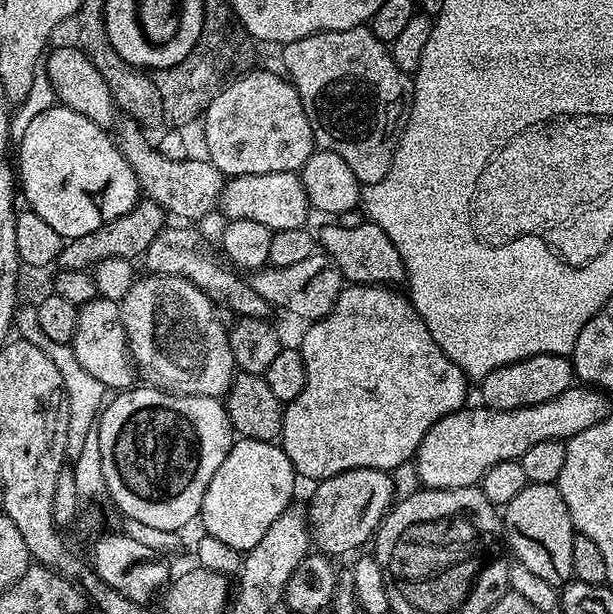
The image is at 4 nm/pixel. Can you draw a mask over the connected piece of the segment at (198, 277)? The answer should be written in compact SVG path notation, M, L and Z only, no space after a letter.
M164 227L157 235L157 239L153 239L153 243L149 243L147 252L141 258L142 264L147 264L146 272L161 276L179 276L193 282L208 296L214 306L224 305L229 307L235 313L236 318L270 318L273 307L268 301L261 299L261 295L257 295L257 291L253 291L250 280L243 278L242 281L239 278L242 276L234 268L226 267L227 269L222 269L215 258L198 253L195 250L195 233L191 230L194 228L183 228L187 229Z

